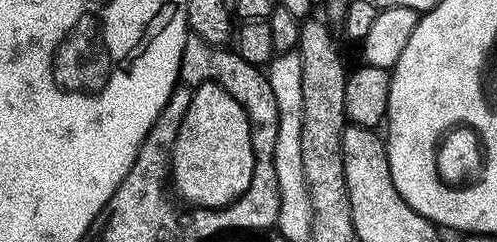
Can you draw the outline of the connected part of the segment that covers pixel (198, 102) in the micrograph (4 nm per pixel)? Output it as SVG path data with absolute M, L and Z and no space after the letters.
M204 82L196 87L191 104L187 104L172 154L171 182L187 201L204 208L230 206L247 192L257 167L253 126L245 106L218 82Z

